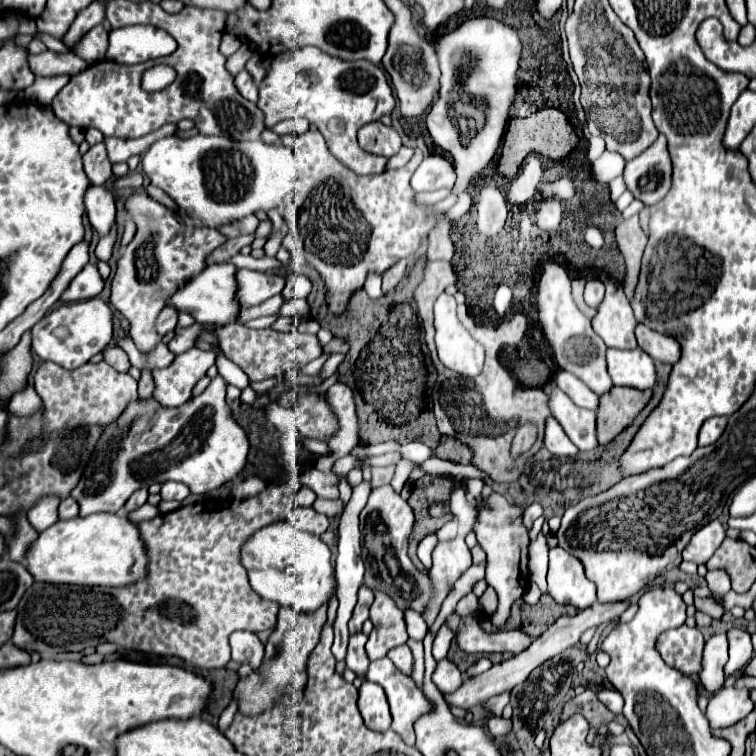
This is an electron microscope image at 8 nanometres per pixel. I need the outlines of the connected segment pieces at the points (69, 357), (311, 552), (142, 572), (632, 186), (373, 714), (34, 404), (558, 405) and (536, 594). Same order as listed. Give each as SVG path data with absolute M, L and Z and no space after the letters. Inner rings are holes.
M99 297L87 299L87 301L77 301L77 303L67 303L61 305L53 311L49 311L33 329L33 351L43 359L43 361L53 361L65 369L75 369L83 363L87 363L93 355L101 353L111 337L113 337L113 321L111 321L111 309L105 301Z
M285 521L273 523L257 531L241 551L241 563L249 573L249 583L257 595L281 607L311 613L327 605L337 595L337 579L331 563L331 549L305 531L295 531Z
M93 513L71 521L57 521L43 531L27 551L27 569L35 581L71 583L87 587L127 587L147 577L149 555L139 525L121 513Z
M659 135L657 141L639 157L627 161L623 175L627 189L633 191L635 199L641 199L645 205L659 203L669 193L673 175L665 135Z
M363 681L359 687L359 711L365 725L373 731L387 731L391 725L391 713L387 699L383 695L383 687Z
M25 385L9 401L9 413L13 413L13 415L31 415L39 407L41 407L41 399L37 397L37 393L31 385Z
M553 389L549 397L553 417L563 425L567 437L579 447L579 451L593 451L599 447L597 441L597 417L593 411L579 409L563 391Z
M530 582L525 588L523 599L529 605L535 605L538 603L542 593L535 583Z

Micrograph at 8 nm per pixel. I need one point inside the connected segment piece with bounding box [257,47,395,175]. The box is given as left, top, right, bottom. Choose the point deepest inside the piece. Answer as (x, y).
(338, 97)

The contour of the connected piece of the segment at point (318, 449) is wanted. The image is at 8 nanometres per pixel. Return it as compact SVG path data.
M304 437L303 445L308 451L312 453L321 455L331 455L333 453L325 442L319 441L317 439Z

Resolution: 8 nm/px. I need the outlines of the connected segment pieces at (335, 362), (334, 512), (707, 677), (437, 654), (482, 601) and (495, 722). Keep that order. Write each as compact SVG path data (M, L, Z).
M337 353L333 354L330 356L330 358L326 361L324 366L319 372L319 377L321 379L326 380L328 379L331 375L333 375L338 366L342 363L342 361L345 359L346 354L343 353Z
M315 499L315 503L313 503L313 509L327 515L331 521L343 513L343 507L345 507L345 503L341 499Z
M725 633L721 635L713 635L707 643L705 643L705 651L703 651L703 671L699 673L699 683L715 693L723 687L723 665L727 663L727 651L729 651L729 639Z
M441 625L441 629L437 631L437 637L435 637L435 643L433 643L435 661L441 661L441 659L447 657L451 641L453 641L453 631L447 625Z
M487 587L487 591L479 597L479 611L491 615L497 609L497 595L493 587Z
M491 717L487 721L487 729L489 729L489 735L493 735L495 741L503 741L505 735L511 731L511 721L505 721L503 717Z

